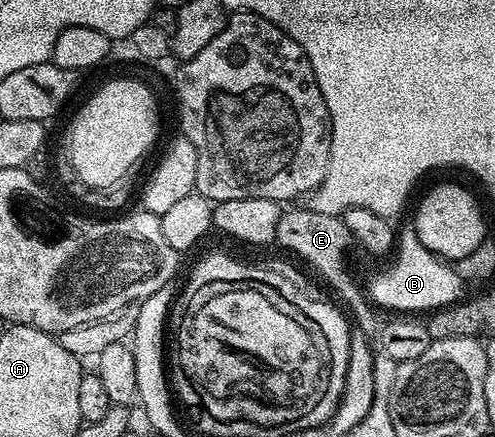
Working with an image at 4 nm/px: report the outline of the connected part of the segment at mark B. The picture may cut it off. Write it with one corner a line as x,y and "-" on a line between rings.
413,226
399,230
396,235
396,250
383,271
378,271
370,279
368,299
378,307
387,307
390,313
433,313
440,307
449,307
463,298
463,279
454,272
449,262
443,261
432,254
420,241

